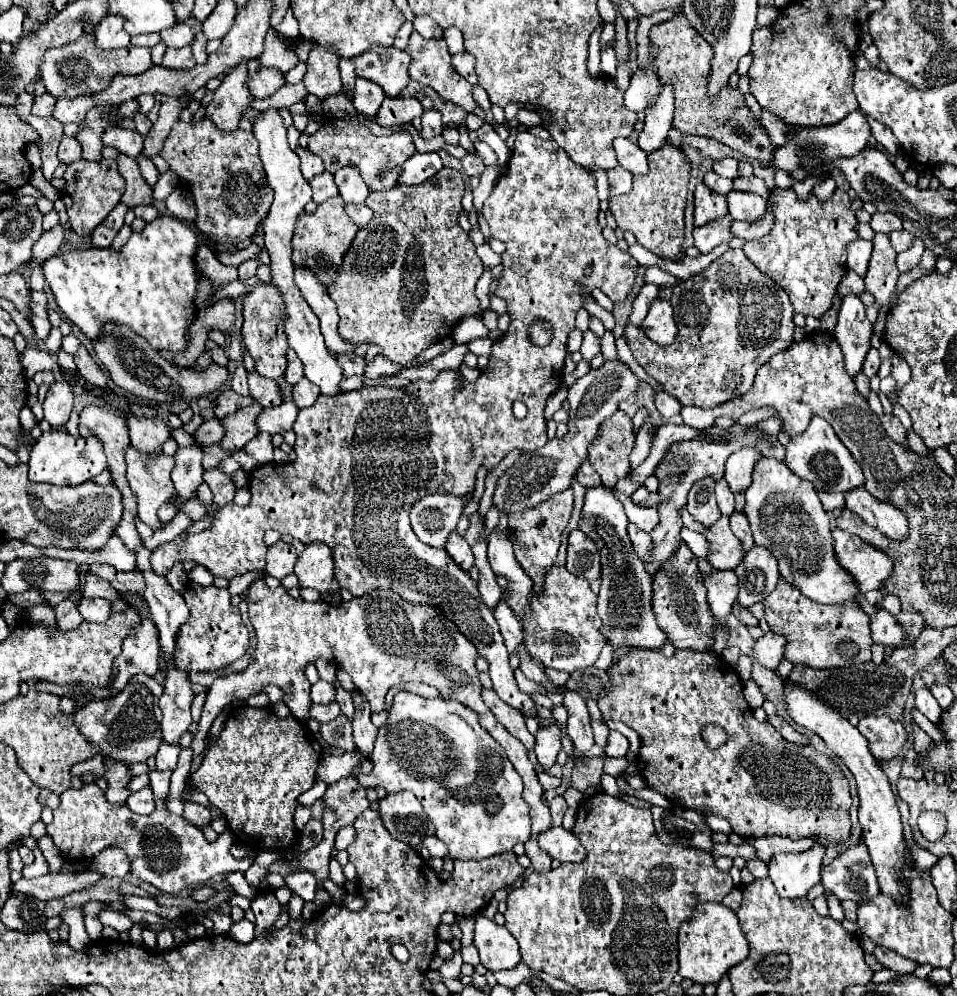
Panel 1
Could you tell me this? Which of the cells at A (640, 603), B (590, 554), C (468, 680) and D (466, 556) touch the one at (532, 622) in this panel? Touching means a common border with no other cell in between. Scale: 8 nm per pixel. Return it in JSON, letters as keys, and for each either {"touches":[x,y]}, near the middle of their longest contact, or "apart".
{"A":{"touches":[600,619]},"B":{"touches":[576,574]},"C":"apart","D":"apart"}

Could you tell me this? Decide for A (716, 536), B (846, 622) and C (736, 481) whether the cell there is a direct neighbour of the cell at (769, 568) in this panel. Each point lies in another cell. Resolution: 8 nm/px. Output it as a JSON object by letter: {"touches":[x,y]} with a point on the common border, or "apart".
{"A":{"touches":[739,562]},"B":{"touches":[772,589]},"C":"apart"}

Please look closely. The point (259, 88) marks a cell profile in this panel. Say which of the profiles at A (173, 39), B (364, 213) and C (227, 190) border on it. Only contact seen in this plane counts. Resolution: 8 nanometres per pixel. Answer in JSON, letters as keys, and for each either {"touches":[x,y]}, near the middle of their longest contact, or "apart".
{"A":"apart","B":"apart","C":"apart"}

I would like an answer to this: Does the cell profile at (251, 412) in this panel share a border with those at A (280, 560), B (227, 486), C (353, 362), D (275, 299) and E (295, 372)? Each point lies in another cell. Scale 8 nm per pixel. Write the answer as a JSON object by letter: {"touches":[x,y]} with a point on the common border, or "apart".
{"A":"apart","B":"apart","C":"apart","D":"apart","E":"apart"}

